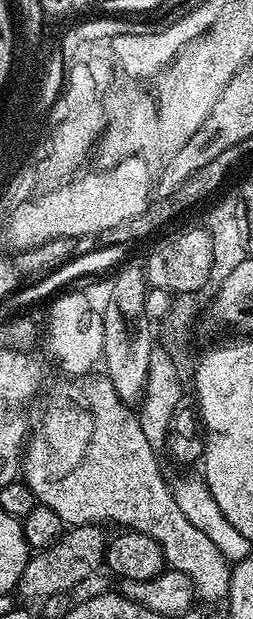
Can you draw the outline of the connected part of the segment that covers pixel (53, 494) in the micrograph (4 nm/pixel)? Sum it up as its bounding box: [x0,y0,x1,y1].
[22,373,232,603]

